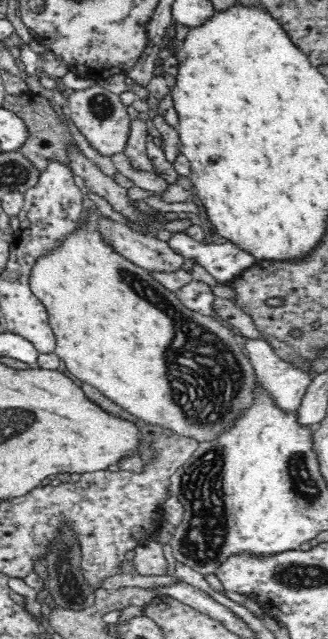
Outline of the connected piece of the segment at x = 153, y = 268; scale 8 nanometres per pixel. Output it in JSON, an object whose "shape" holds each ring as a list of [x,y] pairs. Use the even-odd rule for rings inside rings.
{"shape":[[[101,219],[99,221],[99,228],[105,236],[105,240],[111,242],[111,246],[115,248],[117,253],[120,253],[123,257],[129,259],[135,265],[142,267],[145,271],[151,273],[175,273],[179,269],[183,269],[183,262],[186,261],[186,257],[179,255],[173,251],[169,242],[157,240],[153,235],[142,234],[131,230],[124,224],[114,222],[107,219]]]}

